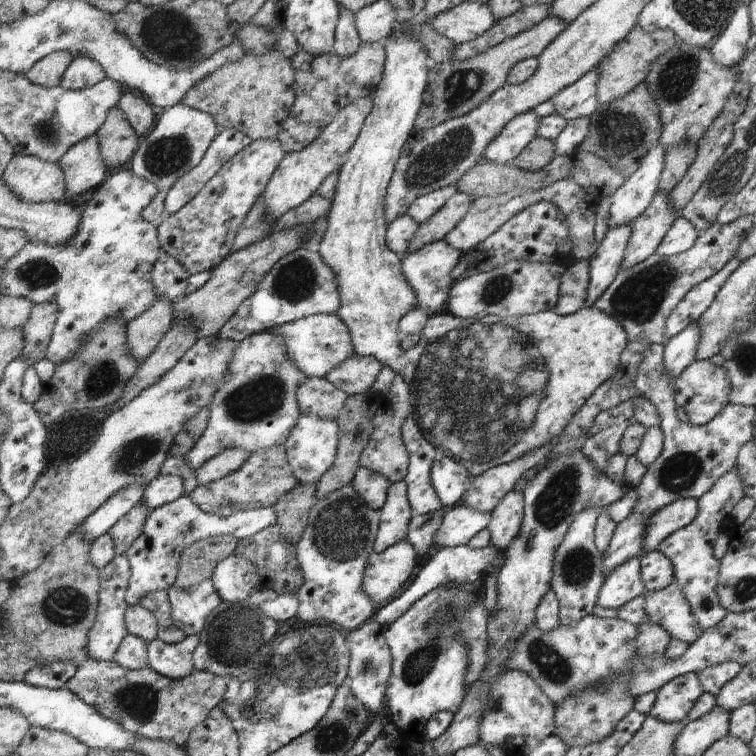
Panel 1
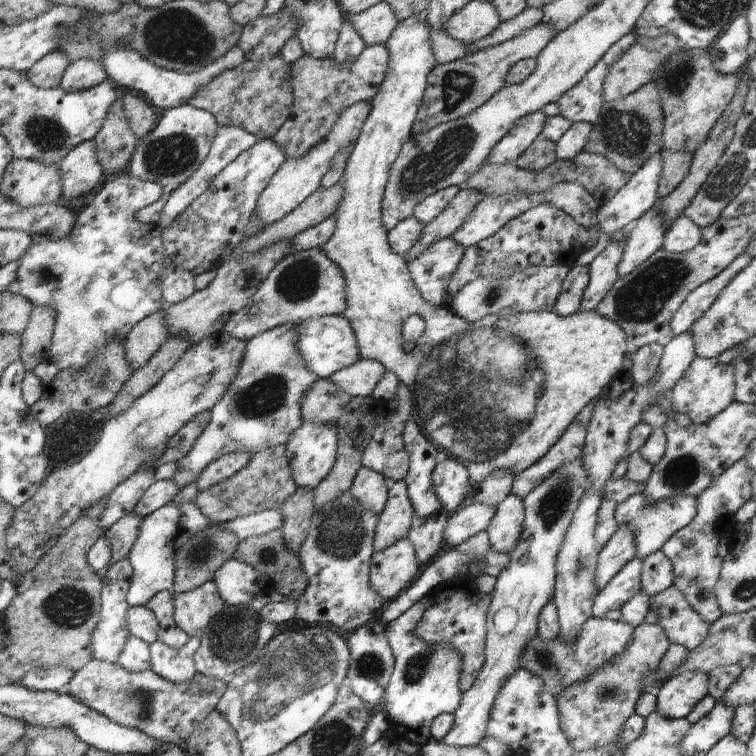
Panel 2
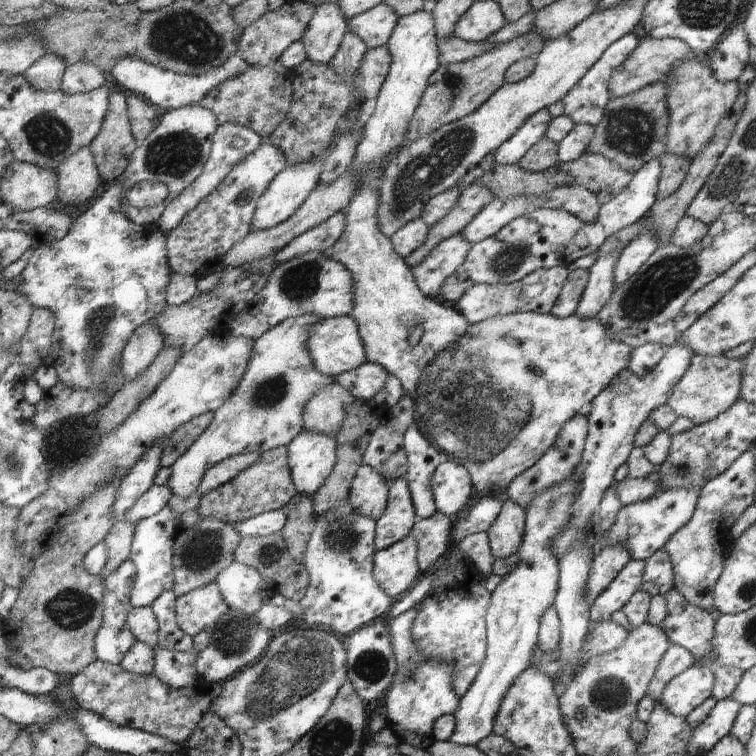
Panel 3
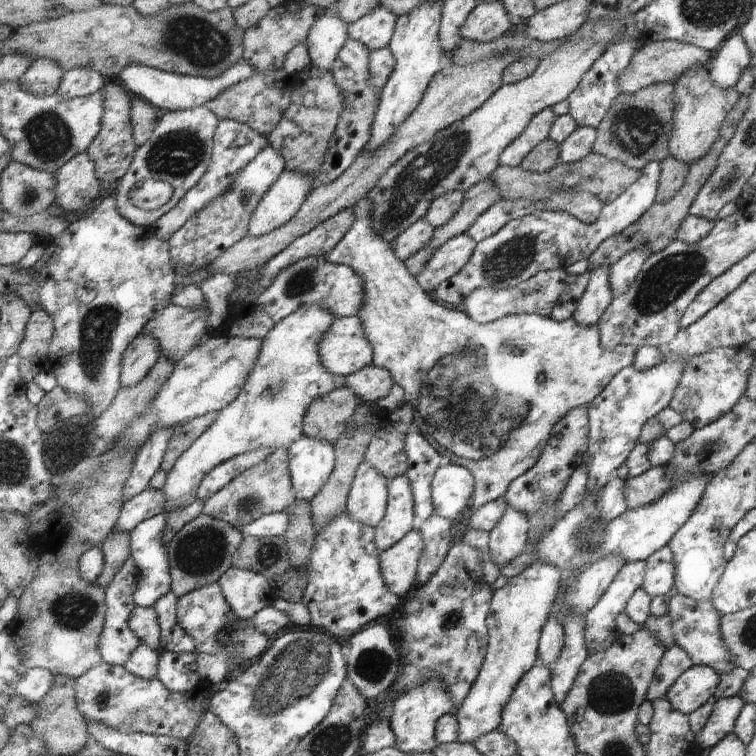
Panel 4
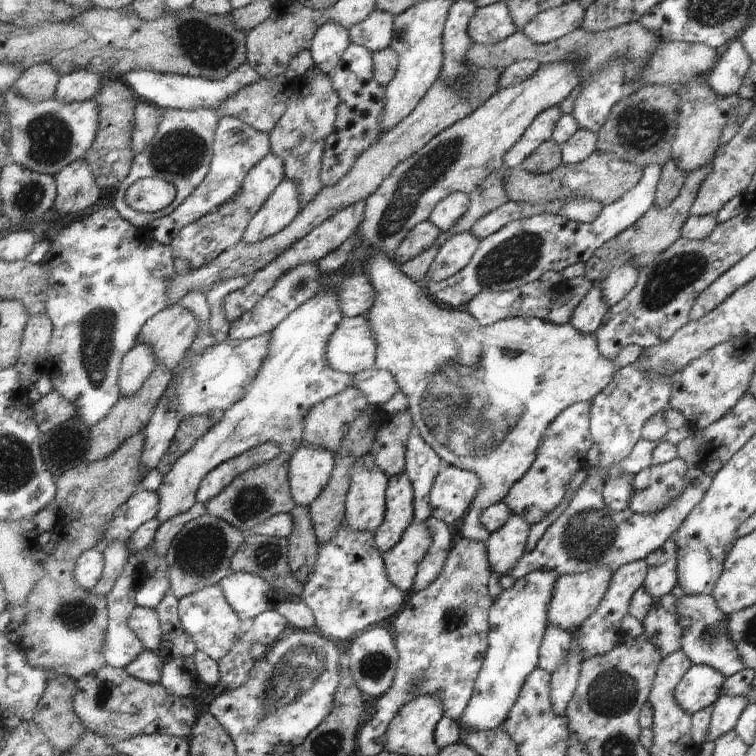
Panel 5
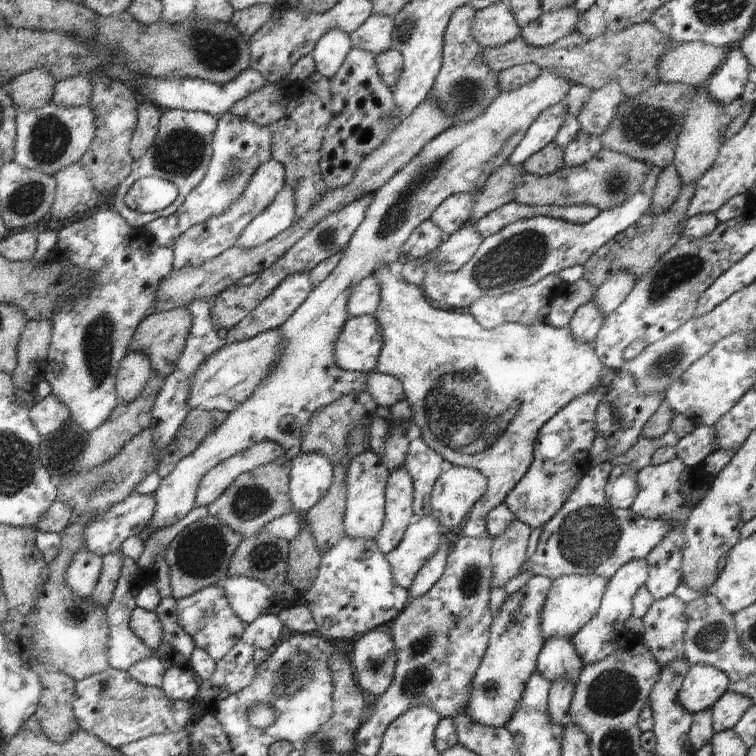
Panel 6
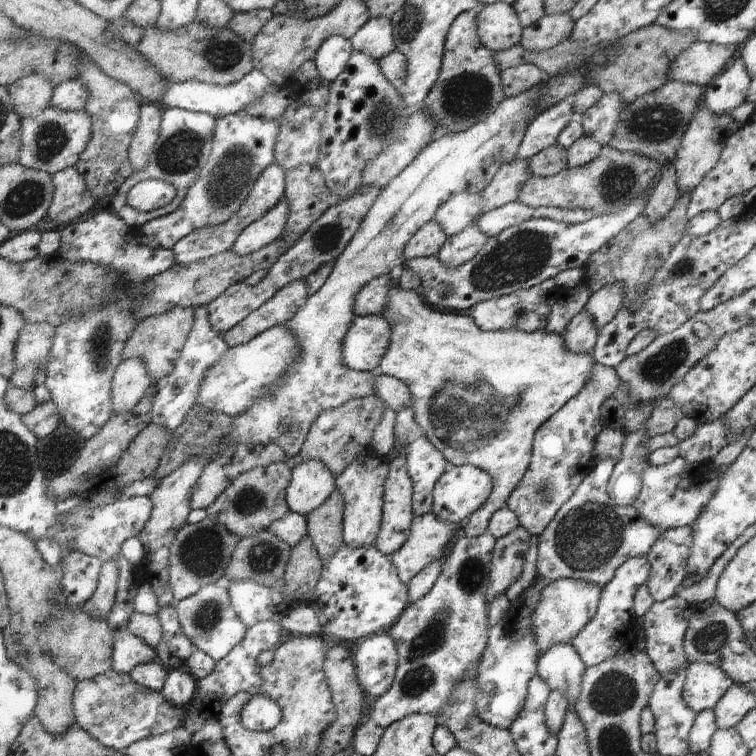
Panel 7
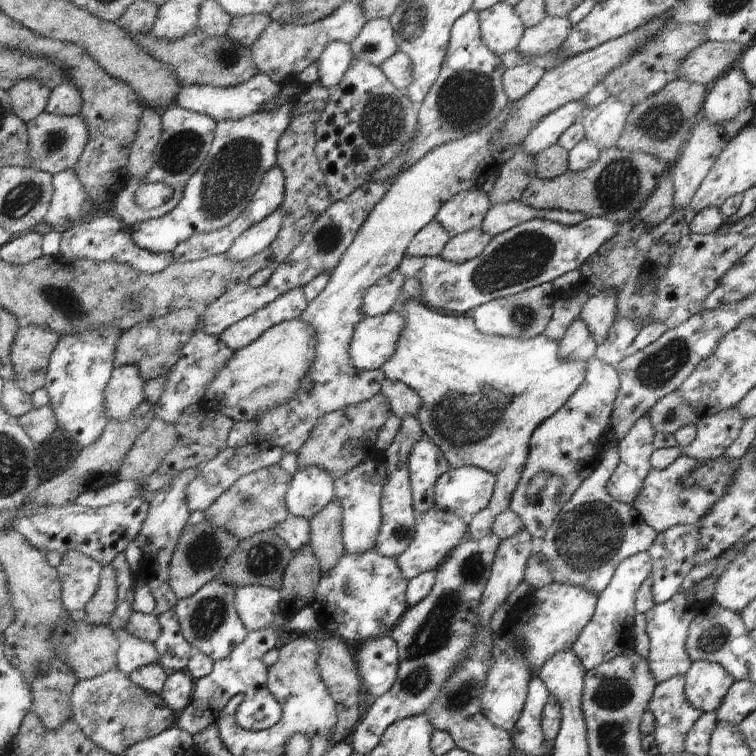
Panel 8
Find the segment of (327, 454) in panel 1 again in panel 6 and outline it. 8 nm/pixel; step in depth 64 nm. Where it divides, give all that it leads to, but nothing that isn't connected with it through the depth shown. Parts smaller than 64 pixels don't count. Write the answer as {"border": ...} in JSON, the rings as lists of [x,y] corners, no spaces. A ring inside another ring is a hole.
{"border":[[[299,450],[290,460],[287,496],[294,513],[306,513],[325,496],[331,486],[333,467],[317,452],[305,454]]]}

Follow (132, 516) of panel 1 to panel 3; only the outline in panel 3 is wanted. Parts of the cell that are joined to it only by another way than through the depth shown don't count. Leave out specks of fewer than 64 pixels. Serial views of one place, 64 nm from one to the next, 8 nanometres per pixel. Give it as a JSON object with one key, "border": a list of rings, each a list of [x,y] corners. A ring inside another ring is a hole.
{"border":[[[126,519],[115,521],[111,529],[107,532],[107,535],[103,538],[102,542],[107,548],[108,558],[105,567],[99,572],[102,580],[117,569],[124,561],[128,560],[134,534],[134,524]]]}

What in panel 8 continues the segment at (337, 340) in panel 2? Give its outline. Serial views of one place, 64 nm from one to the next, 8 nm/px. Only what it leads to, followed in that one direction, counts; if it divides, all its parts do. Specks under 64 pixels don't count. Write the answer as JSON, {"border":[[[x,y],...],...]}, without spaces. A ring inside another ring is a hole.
{"border":[[[391,310],[377,316],[364,316],[355,324],[351,340],[347,345],[349,364],[357,370],[380,368],[393,354],[403,318]]]}

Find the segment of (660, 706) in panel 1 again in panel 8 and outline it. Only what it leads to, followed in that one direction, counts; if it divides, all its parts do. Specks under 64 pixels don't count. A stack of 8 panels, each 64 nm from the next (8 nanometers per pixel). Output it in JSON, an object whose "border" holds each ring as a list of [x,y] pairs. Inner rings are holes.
{"border":[[[693,661],[685,671],[683,694],[691,708],[701,713],[717,710],[734,678],[719,664]]]}

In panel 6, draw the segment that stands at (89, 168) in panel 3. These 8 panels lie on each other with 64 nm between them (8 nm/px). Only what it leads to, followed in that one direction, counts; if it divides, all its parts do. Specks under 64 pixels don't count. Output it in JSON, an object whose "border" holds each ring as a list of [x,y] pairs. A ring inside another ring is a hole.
{"border":[[[79,161],[61,168],[52,177],[56,190],[48,217],[55,221],[65,220],[95,206],[98,194]]]}

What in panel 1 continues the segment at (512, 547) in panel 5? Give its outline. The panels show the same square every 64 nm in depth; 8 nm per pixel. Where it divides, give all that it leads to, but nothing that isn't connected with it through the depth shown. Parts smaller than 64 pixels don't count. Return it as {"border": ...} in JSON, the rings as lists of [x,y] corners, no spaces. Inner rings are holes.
{"border":[[[513,489],[501,498],[490,512],[486,526],[490,544],[504,551],[517,536],[522,517],[522,492]]]}

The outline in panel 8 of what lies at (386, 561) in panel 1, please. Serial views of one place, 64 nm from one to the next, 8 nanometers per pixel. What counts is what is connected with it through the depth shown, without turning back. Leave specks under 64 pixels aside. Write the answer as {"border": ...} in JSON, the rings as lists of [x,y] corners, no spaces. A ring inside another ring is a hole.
{"border":[[[434,507],[416,514],[414,517],[414,529],[411,531],[411,540],[405,552],[394,558],[395,564],[399,566],[399,572],[405,580],[411,580],[414,576],[426,573],[428,570],[437,568],[443,559],[461,542],[466,530],[466,520],[453,516],[451,512],[441,512]]]}

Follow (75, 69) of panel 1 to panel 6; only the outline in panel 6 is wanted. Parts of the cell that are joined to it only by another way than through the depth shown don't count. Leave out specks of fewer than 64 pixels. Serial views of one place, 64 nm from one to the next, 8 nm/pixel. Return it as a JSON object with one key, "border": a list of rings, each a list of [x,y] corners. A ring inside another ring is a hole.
{"border":[[[85,75],[65,78],[54,84],[50,102],[63,108],[85,106],[89,102],[91,88],[91,82]]]}

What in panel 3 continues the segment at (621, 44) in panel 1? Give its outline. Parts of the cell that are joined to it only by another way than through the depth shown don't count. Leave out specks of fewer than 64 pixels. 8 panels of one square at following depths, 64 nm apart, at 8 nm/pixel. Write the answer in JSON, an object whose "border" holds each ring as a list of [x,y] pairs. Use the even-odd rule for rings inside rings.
{"border":[[[641,37],[638,40],[637,47],[633,48],[630,54],[624,59],[621,65],[618,65],[611,72],[611,77],[608,78],[607,91],[609,97],[623,97],[649,84],[661,83],[666,76],[666,73],[679,60],[688,59],[689,57],[698,54],[704,56],[704,53],[691,51],[681,40],[666,37],[663,39],[649,39]]]}

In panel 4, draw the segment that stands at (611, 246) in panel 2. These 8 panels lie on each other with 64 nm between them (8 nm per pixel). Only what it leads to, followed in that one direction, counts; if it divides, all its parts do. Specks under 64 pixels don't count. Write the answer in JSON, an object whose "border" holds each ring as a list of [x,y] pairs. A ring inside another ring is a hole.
{"border":[[[599,266],[588,274],[587,286],[577,302],[575,312],[570,316],[575,324],[581,324],[585,328],[599,322],[601,314],[605,312],[612,299],[609,284],[607,284],[609,270],[607,266]]]}

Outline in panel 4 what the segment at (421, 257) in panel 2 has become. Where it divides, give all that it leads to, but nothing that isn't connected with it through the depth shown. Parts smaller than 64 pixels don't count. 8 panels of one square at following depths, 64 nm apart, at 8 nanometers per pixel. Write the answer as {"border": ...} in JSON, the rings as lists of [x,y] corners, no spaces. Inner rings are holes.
{"border":[[[464,233],[449,238],[441,244],[427,260],[427,264],[421,268],[421,272],[414,276],[421,290],[431,295],[437,284],[448,280],[461,270],[473,253],[475,244]]]}

